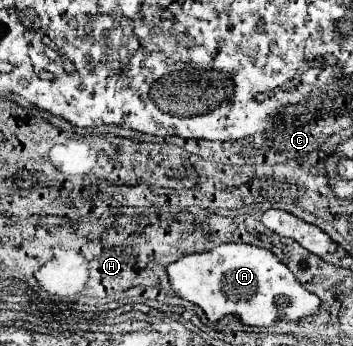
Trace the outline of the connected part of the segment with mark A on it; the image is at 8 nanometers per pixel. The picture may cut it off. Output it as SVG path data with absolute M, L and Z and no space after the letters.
M220 244L208 252L186 254L168 264L166 274L172 290L200 306L208 320L236 314L244 324L270 326L278 320L300 320L320 306L318 296L308 292L276 254L250 244Z

